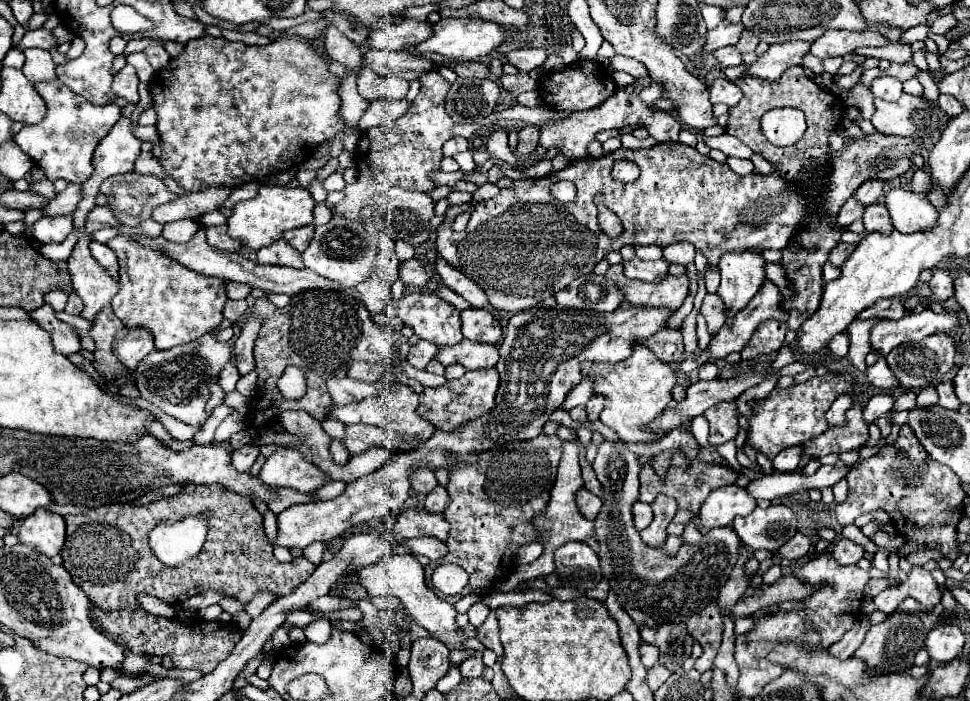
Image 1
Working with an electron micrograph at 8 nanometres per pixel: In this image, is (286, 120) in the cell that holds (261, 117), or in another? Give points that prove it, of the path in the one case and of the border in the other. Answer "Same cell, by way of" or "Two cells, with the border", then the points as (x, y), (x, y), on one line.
Same cell, by way of (274, 115)

